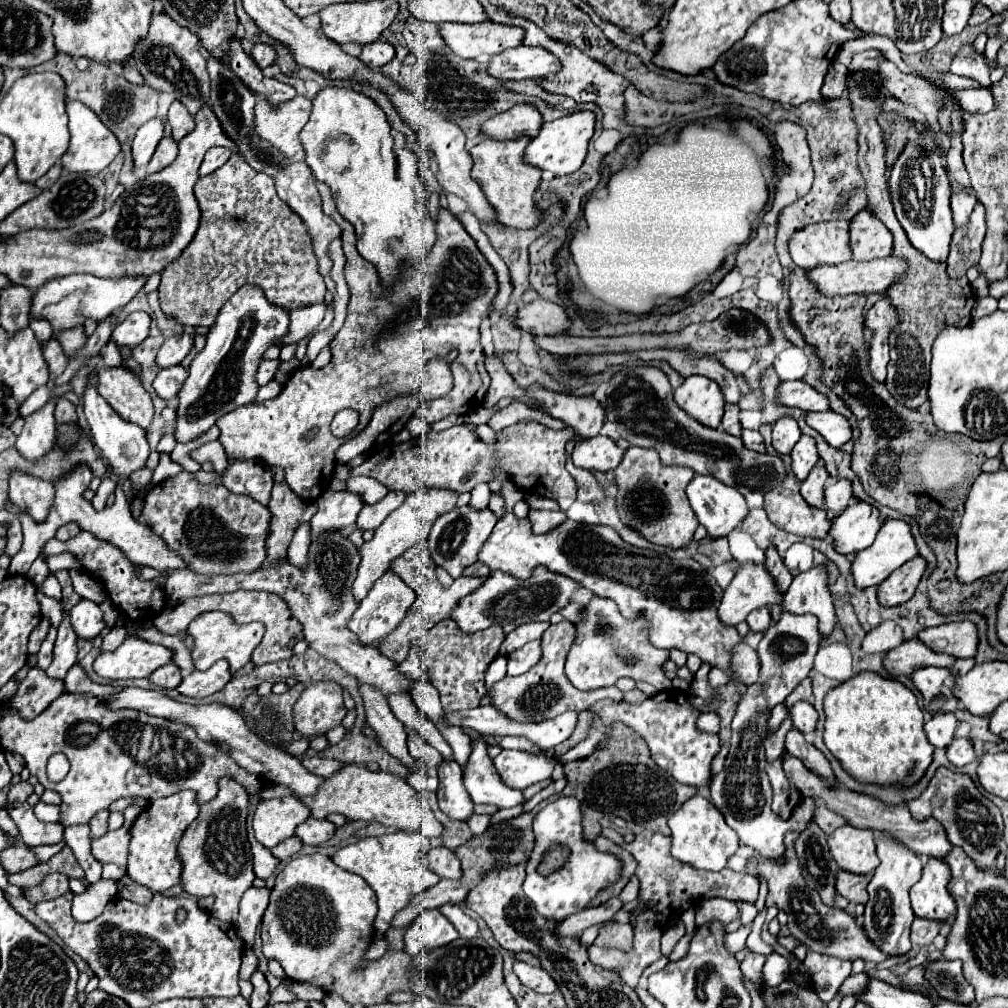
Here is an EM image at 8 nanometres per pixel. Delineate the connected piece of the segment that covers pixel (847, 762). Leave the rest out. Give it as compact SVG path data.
M862 671L826 693L824 743L860 783L914 785L932 761L934 747L924 733L916 695L896 679Z

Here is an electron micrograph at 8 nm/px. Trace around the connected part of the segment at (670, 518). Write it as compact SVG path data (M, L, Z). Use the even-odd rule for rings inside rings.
M628 447L624 453L624 459L616 467L616 483L618 483L616 503L618 503L622 521L630 525L632 529L640 531L648 541L656 545L686 547L692 541L694 531L698 527L696 515L692 513L692 507L688 505L688 497L686 497L686 485L690 483L692 477L694 477L694 471L688 467L676 467L676 465L664 467L654 449ZM638 493L650 493L654 499L658 499L660 513L652 517L640 513L638 505L634 505L634 495Z

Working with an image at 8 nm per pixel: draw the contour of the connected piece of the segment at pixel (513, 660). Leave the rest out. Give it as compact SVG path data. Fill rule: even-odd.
M530 641L508 655L508 675L522 675L542 657L542 641Z

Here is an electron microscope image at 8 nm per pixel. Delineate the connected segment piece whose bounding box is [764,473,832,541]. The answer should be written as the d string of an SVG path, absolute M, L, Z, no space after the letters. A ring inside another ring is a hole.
M792 473L784 479L782 485L764 495L764 509L768 519L788 533L830 541L832 519L824 509L816 509L812 505L808 507Z

